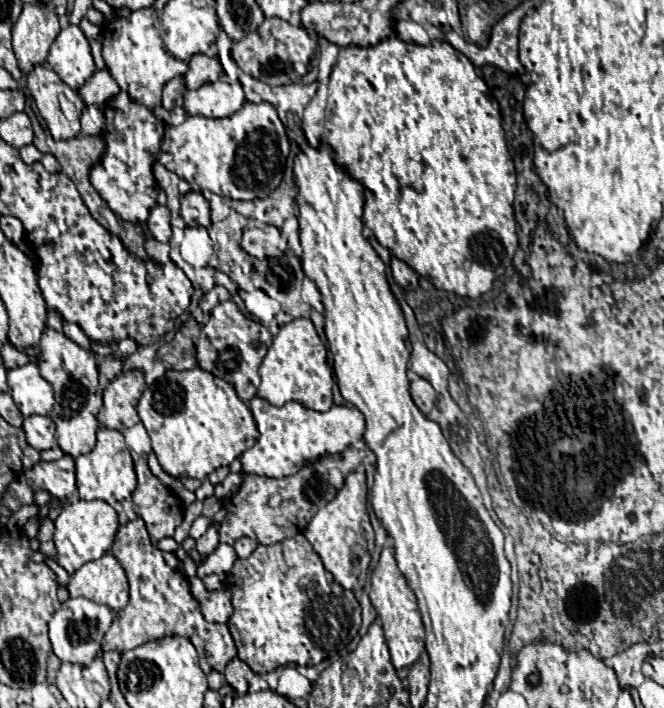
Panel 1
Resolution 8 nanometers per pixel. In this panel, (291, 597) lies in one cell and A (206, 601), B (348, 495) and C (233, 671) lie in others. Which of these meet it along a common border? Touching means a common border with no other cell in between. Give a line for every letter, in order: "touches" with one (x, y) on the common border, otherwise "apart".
A: touches (231, 603)
B: touches (325, 567)
C: touches (247, 664)

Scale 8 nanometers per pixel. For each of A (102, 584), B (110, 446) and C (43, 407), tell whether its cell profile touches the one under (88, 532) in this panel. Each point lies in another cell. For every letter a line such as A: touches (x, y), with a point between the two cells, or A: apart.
A: touches (87, 562)
B: touches (95, 499)
C: apart

